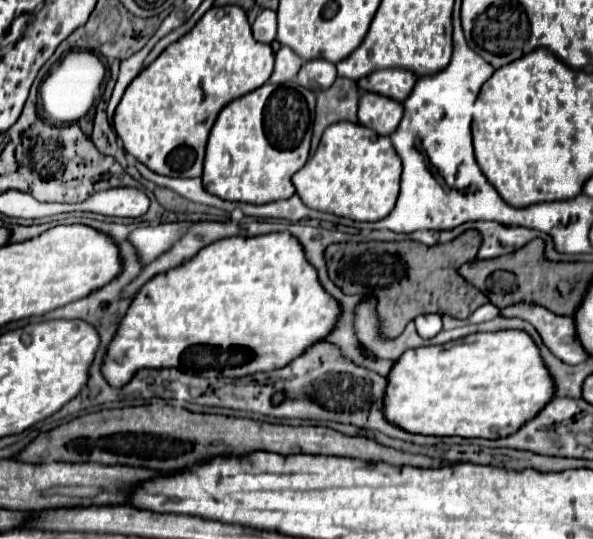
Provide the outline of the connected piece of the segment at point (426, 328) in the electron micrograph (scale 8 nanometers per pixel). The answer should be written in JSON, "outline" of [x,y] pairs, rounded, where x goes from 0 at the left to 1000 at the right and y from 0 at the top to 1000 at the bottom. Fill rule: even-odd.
{"outline":[[[715,583],[702,590],[702,612],[712,627],[732,627],[745,612],[742,583]]]}

